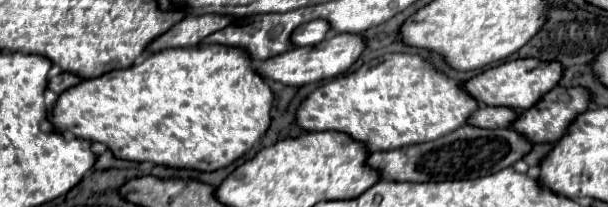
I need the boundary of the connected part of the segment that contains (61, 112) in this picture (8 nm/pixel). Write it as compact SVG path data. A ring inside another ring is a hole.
M203 45L203 47L187 47L187 49L165 49L159 53L149 55L143 63L131 65L127 69L117 69L111 73L105 73L103 77L97 79L87 79L81 81L79 85L67 89L65 93L61 93L53 105L51 111L51 125L57 133L69 131L75 137L83 137L87 141L99 141L105 143L107 149L117 157L117 159L125 159L125 161L151 161L157 165L165 165L171 169L195 169L195 171L217 171L223 169L227 165L231 165L233 161L237 161L243 153L247 153L259 139L261 135L267 131L267 127L271 125L271 107L273 107L273 91L267 87L267 83L263 81L263 77L255 77L255 69L251 67L251 61L247 57L247 53L243 53L243 49L231 49L231 47L219 47L219 45Z

